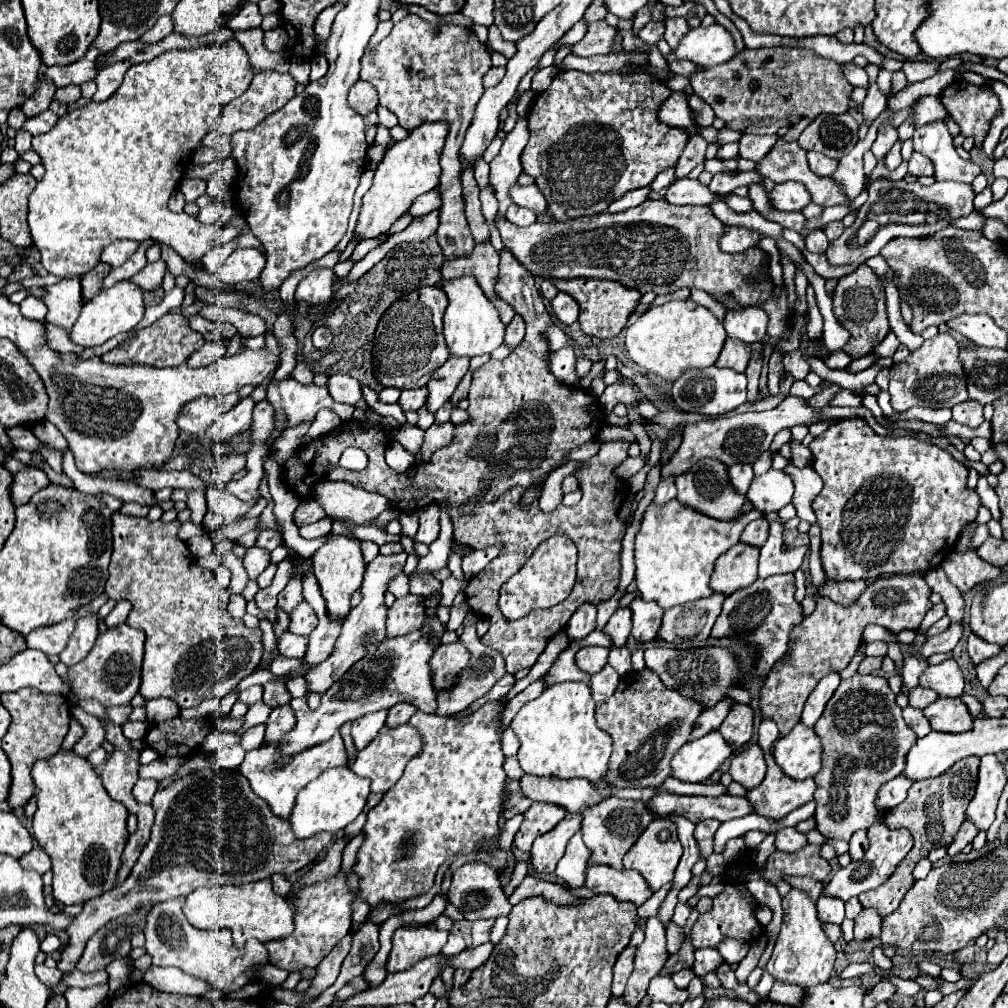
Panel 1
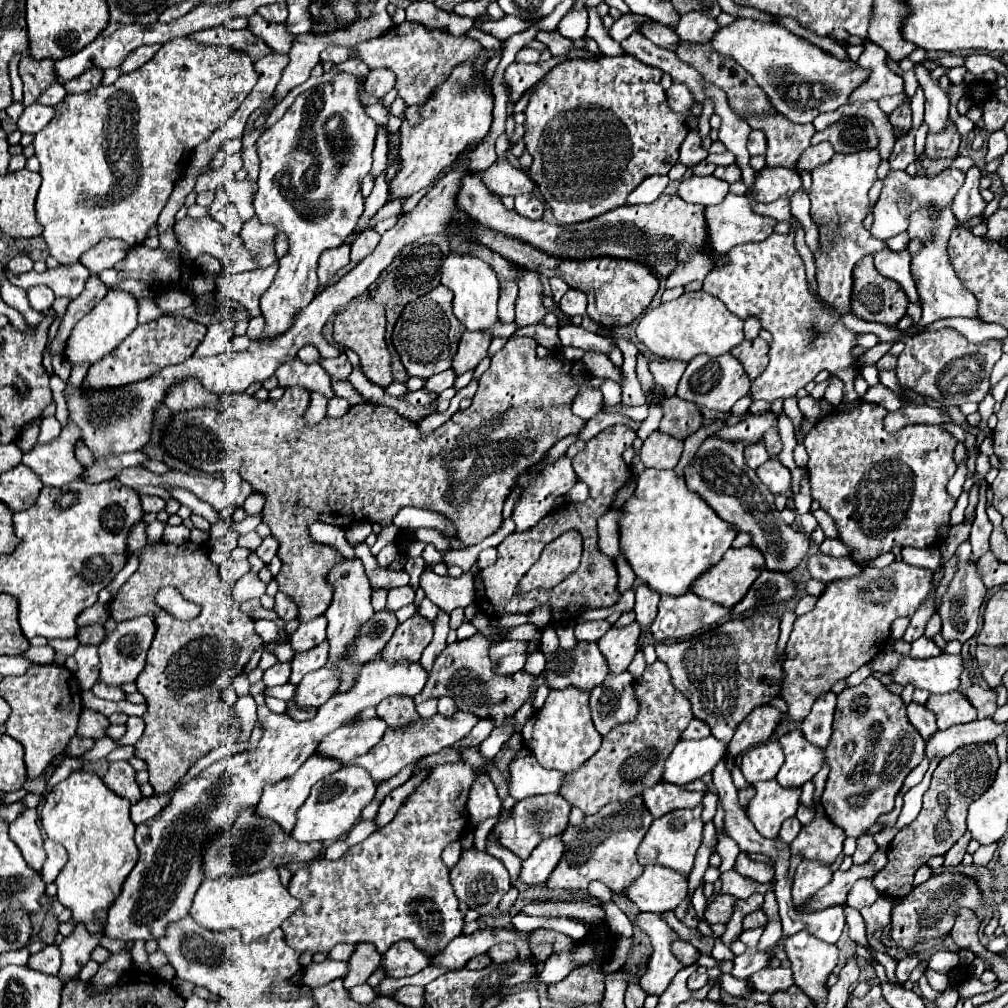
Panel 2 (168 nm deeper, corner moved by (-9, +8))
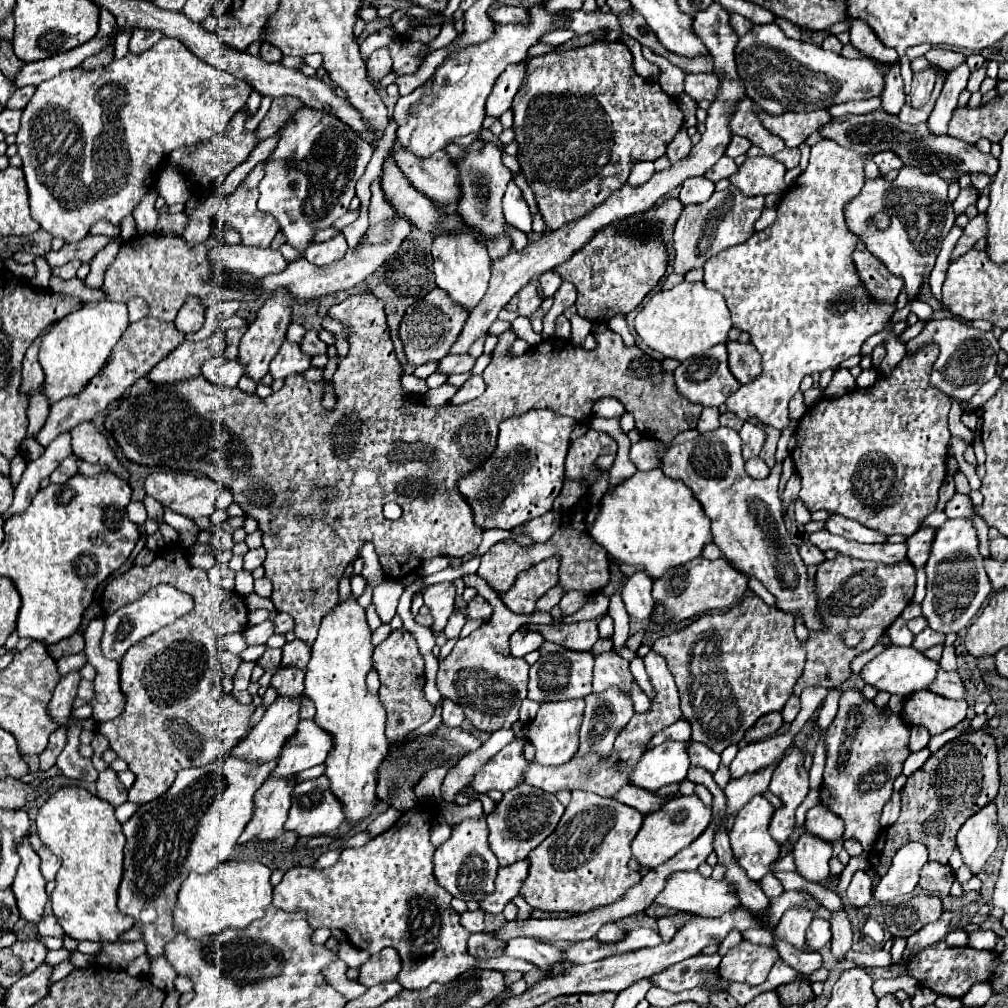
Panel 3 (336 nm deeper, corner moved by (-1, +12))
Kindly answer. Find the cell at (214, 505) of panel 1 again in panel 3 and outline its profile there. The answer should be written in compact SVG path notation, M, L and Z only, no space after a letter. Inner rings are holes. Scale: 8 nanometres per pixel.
M175 470L153 472L145 480L145 494L147 496L161 502L163 508L169 508L177 514L191 518L191 520L197 520L201 516L207 516L207 518L213 516L221 488L223 486L209 476L197 476L197 474L191 474L191 472L175 472Z

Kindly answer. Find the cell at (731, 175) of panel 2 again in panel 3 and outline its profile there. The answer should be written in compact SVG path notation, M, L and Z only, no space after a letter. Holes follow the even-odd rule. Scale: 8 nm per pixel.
M723 156L711 170L705 172L705 176L707 176L711 182L719 182L719 180L723 180L723 178L729 178L733 172L737 172L735 160L731 160L729 156Z

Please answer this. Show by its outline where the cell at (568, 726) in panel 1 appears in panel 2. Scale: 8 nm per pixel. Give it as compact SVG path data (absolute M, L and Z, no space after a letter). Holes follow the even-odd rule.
M575 686L551 690L545 704L533 714L531 720L533 722L527 722L525 730L521 730L521 736L525 740L525 746L533 750L535 758L545 768L555 768L563 772L579 770L601 748L603 736L597 734L591 722L587 690L577 690Z

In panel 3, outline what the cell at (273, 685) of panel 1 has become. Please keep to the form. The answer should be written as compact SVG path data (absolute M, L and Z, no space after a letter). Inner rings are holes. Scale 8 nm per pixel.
M267 648L267 650L265 650L265 654L259 658L259 662L257 662L257 664L259 664L259 666L263 666L265 670L279 666L279 664L281 664L281 650Z

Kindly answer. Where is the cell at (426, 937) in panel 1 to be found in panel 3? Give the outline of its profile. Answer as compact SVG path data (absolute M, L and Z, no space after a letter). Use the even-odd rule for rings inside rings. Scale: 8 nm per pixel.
M385 948L381 954L371 956L361 968L359 968L359 978L363 986L375 986L381 982L393 982L401 970L401 960L397 958L397 950Z

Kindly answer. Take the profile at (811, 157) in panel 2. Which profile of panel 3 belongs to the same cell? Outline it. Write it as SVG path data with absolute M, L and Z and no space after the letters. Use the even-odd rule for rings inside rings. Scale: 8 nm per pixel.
M785 148L785 150L777 152L773 158L779 160L787 170L791 170L791 168L795 168L799 164L799 156L801 156L799 148Z

